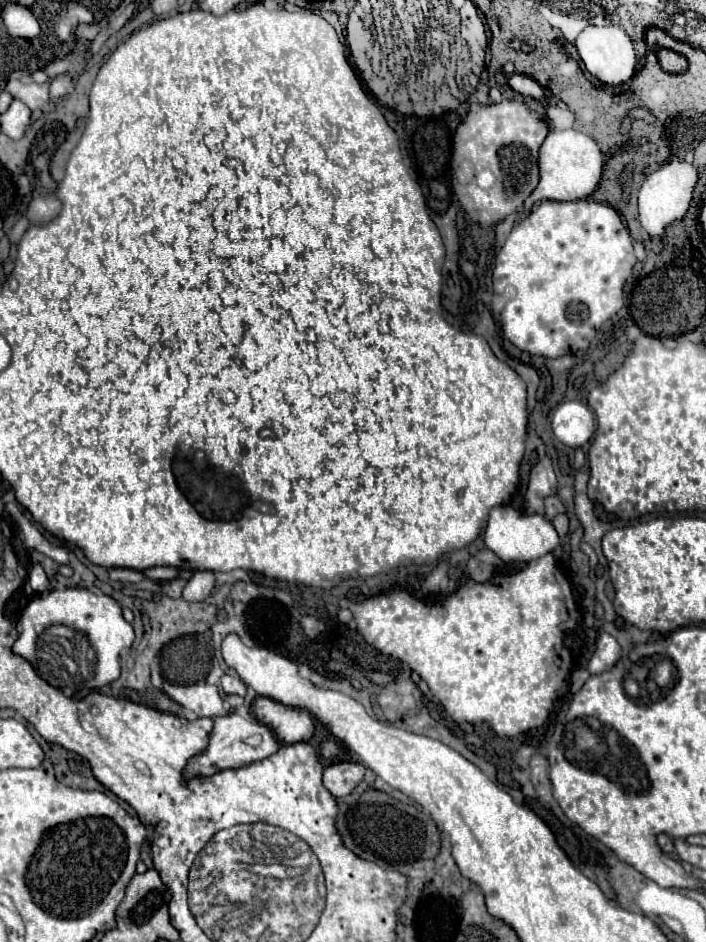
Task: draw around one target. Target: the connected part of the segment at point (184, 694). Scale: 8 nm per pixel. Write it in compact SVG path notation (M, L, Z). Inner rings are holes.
M167 681L161 683L161 691L169 695L175 703L193 711L197 717L217 717L233 713L233 709L225 711L219 689L209 683L197 685L171 685Z

